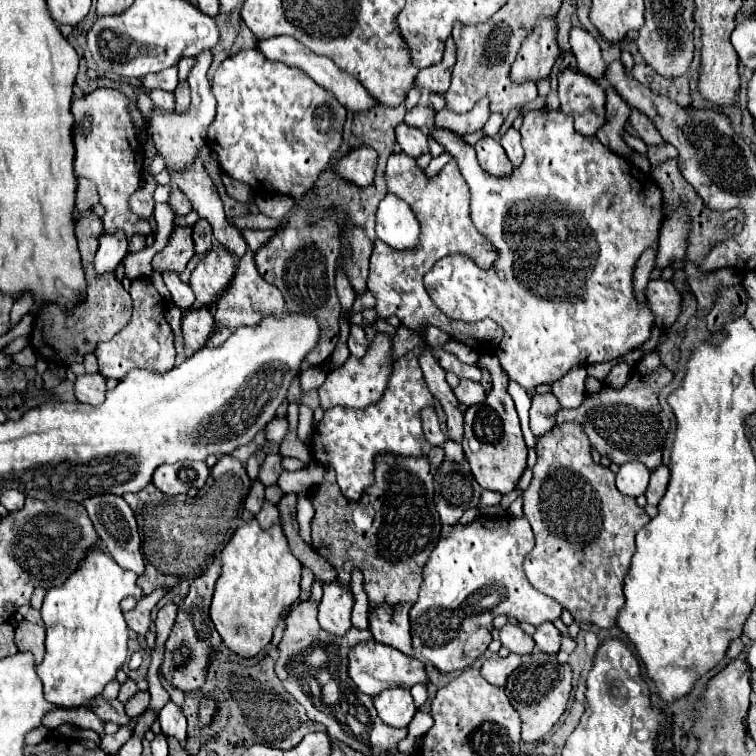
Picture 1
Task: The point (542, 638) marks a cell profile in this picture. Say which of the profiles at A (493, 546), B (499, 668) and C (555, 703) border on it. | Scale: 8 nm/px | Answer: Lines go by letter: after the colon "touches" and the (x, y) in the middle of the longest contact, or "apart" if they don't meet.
A: touches (543, 622)
B: apart
C: touches (546, 652)

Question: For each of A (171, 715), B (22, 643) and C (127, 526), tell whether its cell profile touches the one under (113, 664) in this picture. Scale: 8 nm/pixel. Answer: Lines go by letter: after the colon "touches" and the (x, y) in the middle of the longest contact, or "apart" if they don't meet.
A: apart
B: touches (44, 645)
C: touches (117, 562)

